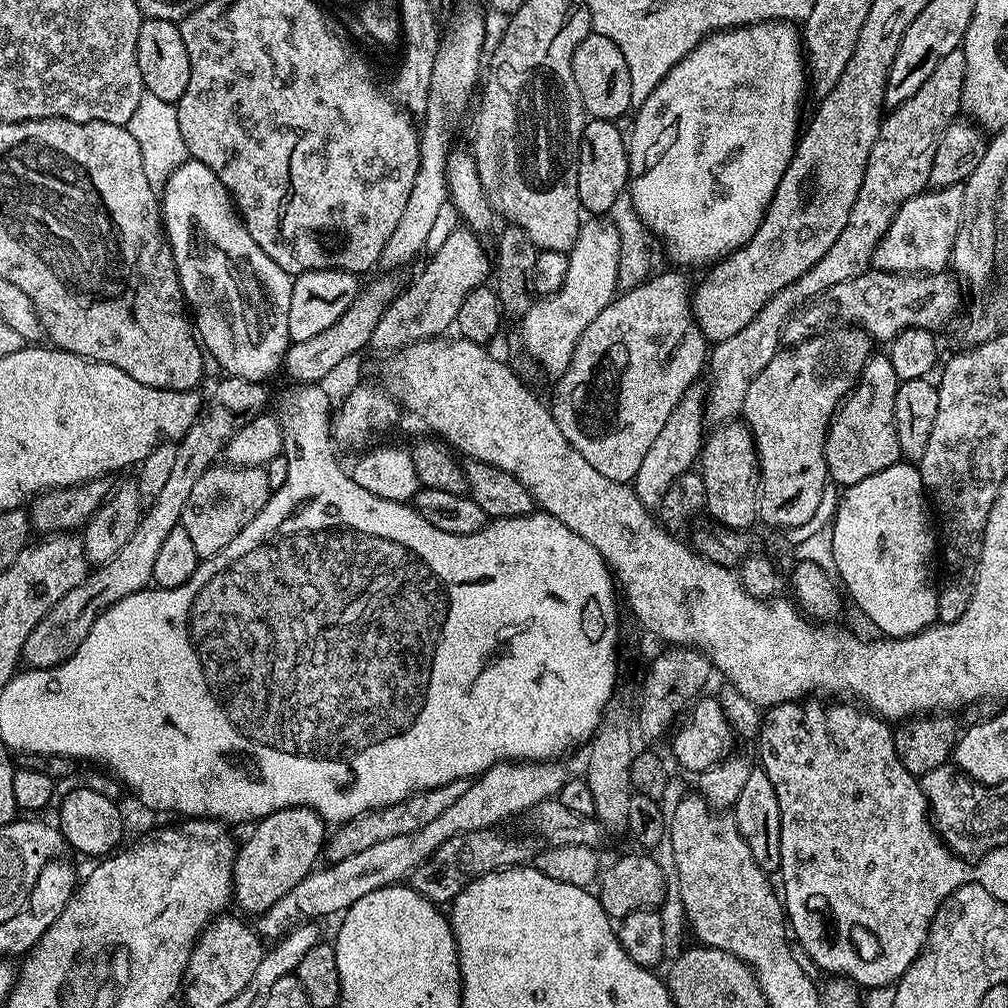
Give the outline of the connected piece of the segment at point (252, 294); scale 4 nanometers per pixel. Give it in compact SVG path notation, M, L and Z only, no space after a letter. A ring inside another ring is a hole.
M191 158L177 166L162 187L160 210L184 298L187 307L194 313L194 331L205 353L211 359L213 356L221 373L229 376L264 382L267 376L279 373L290 343L288 311L293 277L281 272L278 262L274 262L274 258L266 258L254 238L250 238L226 186L218 182L210 166Z

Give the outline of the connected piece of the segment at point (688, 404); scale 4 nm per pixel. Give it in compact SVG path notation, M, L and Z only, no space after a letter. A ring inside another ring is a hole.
M691 386L684 391L670 418L666 418L666 426L662 426L658 438L654 438L650 450L646 450L642 466L638 466L634 487L638 498L649 510L659 509L672 484L697 463L706 434L706 392L703 387L698 387Z

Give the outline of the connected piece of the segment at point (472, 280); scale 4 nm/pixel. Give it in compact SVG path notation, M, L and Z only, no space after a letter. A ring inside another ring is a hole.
M459 226L440 245L436 248L436 253L432 256L432 261L420 272L420 277L409 286L408 289L401 291L392 305L378 318L378 326L374 326L371 347L377 348L383 354L392 354L408 344L413 344L415 340L431 340L445 335L447 328L451 329L458 318L458 309L470 294L470 290L481 287L484 280L490 276L490 252L484 249L484 244L479 235L467 226Z

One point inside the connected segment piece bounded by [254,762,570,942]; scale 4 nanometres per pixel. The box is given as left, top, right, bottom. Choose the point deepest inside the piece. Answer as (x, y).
(505, 789)

